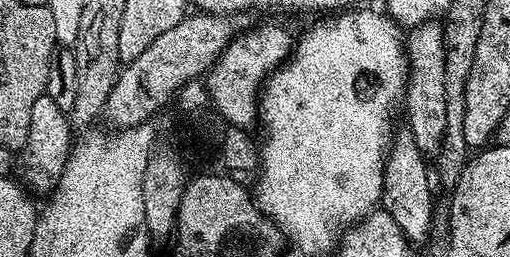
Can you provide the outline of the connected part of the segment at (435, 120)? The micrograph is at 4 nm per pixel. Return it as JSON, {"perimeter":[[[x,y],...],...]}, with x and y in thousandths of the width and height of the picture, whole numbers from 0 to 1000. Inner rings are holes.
{"perimeter":[[[859,74],[835,78],[814,101],[800,144],[800,311],[792,350],[792,409],[796,393],[796,463],[804,518],[816,541],[816,572],[824,572],[829,603],[853,603],[863,588],[865,541],[871,537],[873,463],[876,420],[873,416],[871,284],[873,284],[873,109],[869,86]]]}

